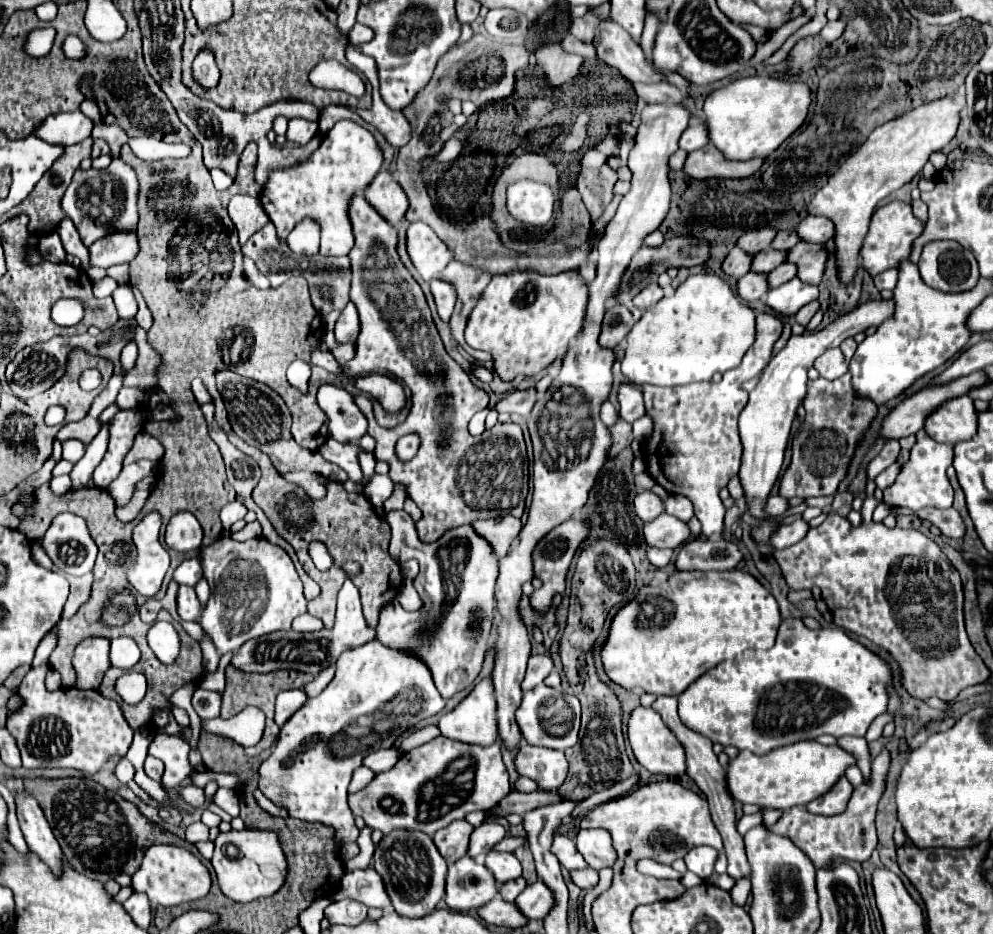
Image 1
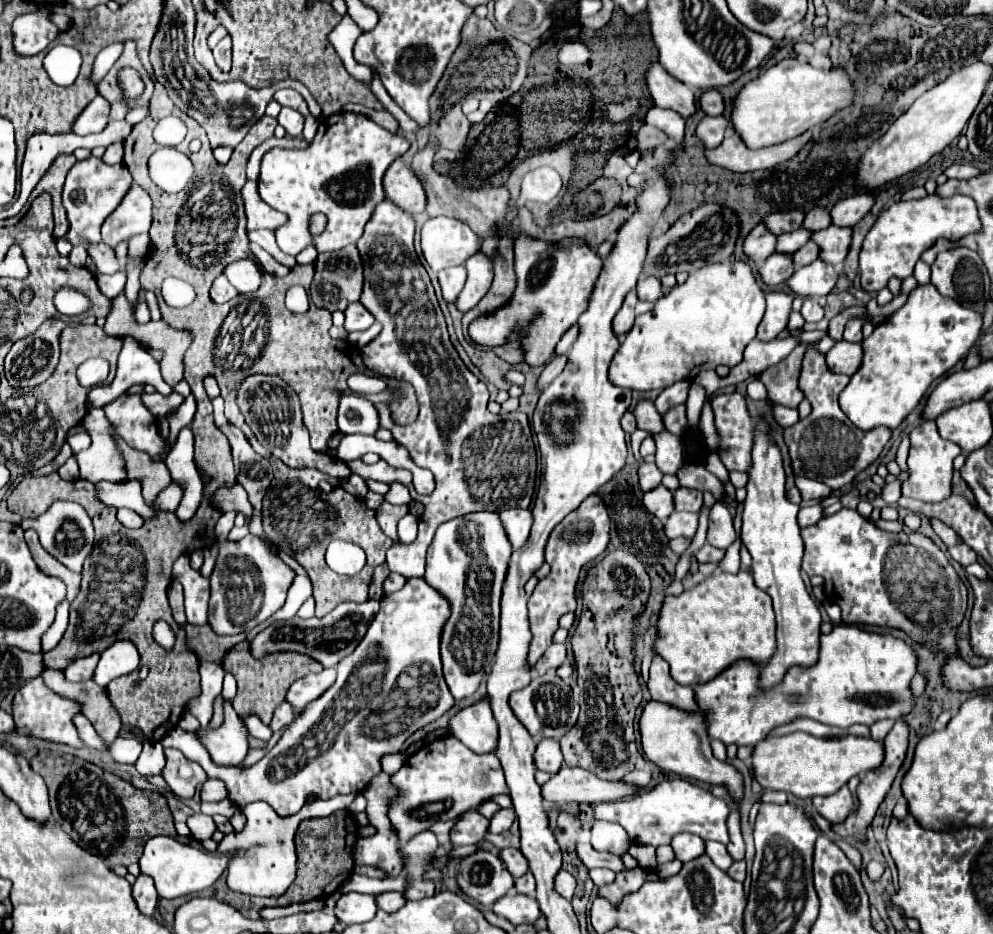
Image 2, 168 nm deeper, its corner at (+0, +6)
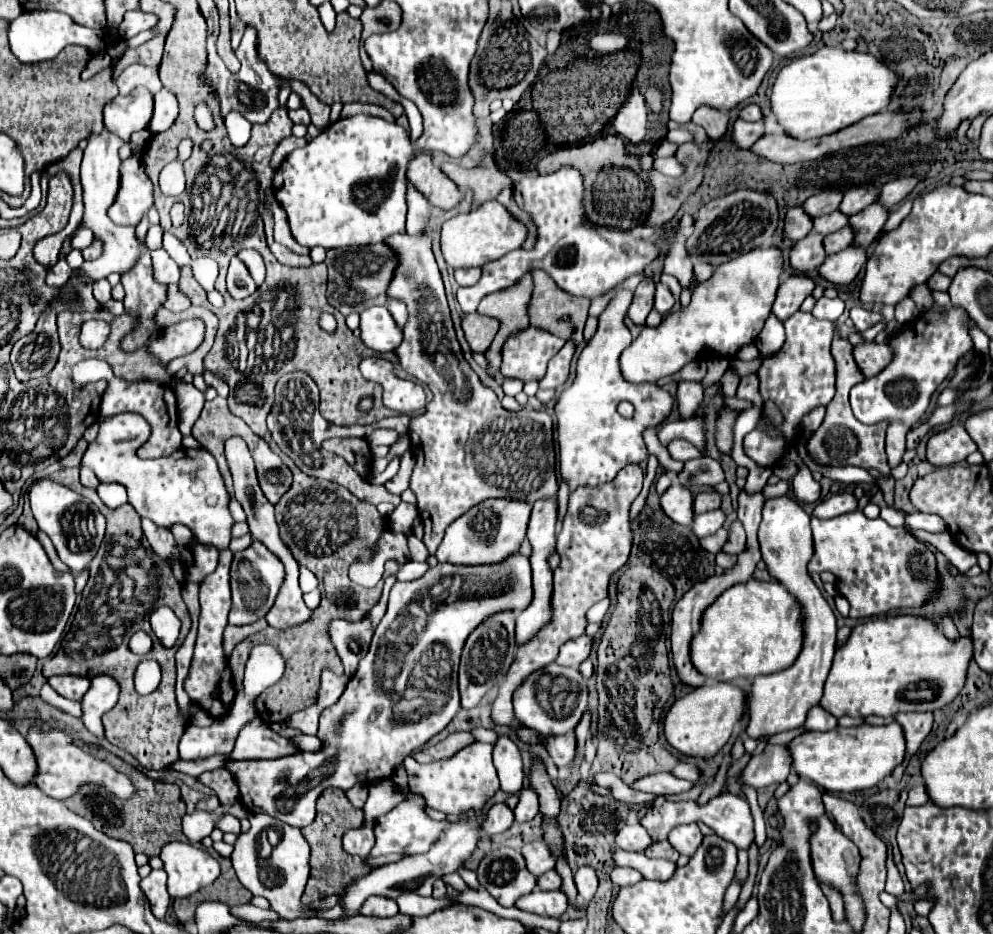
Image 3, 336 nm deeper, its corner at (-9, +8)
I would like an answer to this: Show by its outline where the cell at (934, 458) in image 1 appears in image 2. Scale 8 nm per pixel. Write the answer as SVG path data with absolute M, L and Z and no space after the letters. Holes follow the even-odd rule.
M924 421L910 433L908 455L908 479L902 481L902 495L920 501L944 501L952 495L952 461L960 455L960 447L952 441L944 441L938 435L934 421Z

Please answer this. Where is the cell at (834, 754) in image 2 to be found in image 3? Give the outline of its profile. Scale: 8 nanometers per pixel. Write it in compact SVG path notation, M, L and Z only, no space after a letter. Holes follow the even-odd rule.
M897 721L889 725L837 727L833 731L807 731L789 743L793 771L807 777L825 791L849 793L875 787L905 759L905 735Z

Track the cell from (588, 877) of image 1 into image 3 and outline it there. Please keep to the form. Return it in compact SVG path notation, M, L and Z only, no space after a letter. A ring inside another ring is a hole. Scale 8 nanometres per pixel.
M615 867L611 871L611 881L617 887L629 887L631 883L639 883L639 879L643 879L643 875L639 875L639 871L631 867Z

